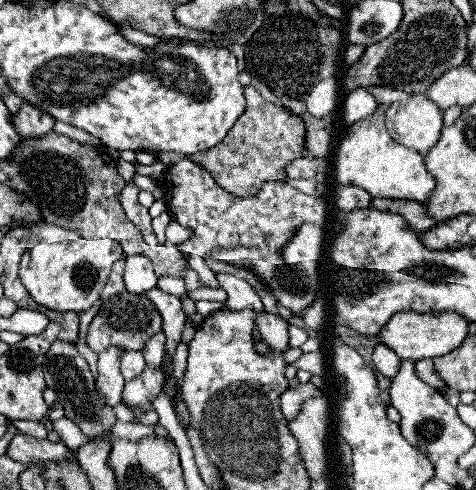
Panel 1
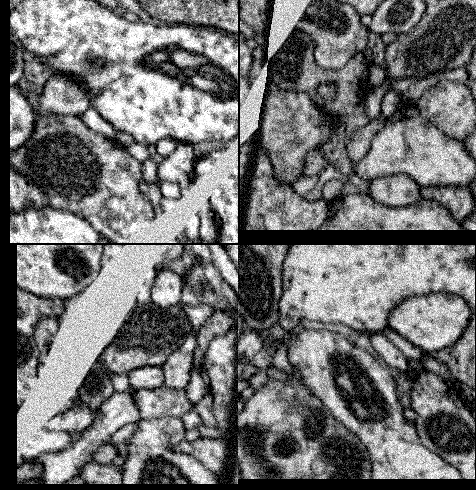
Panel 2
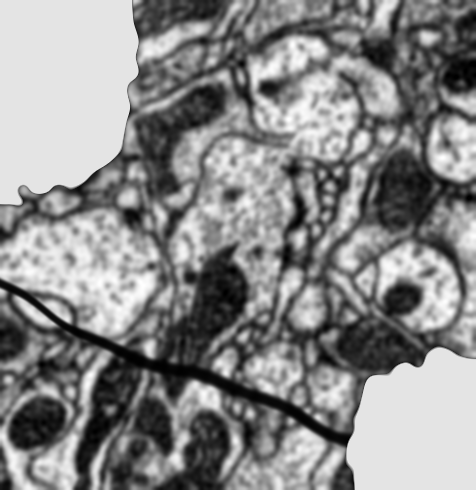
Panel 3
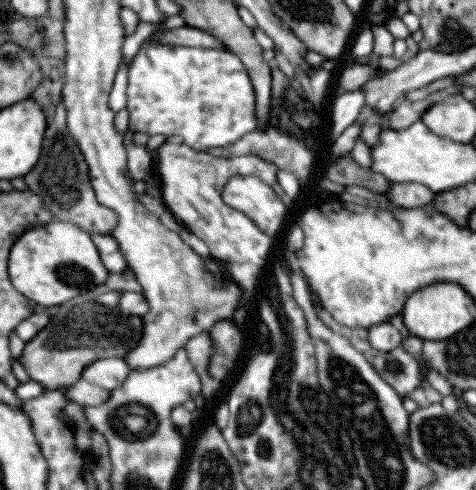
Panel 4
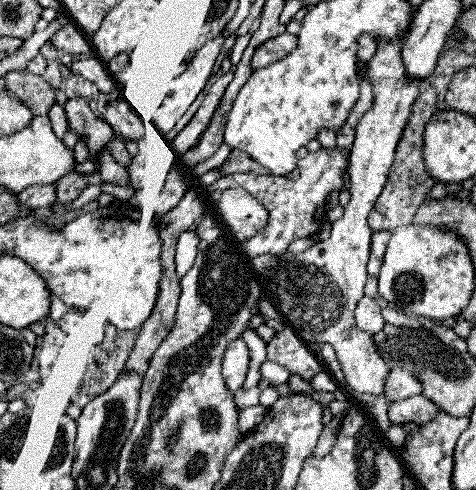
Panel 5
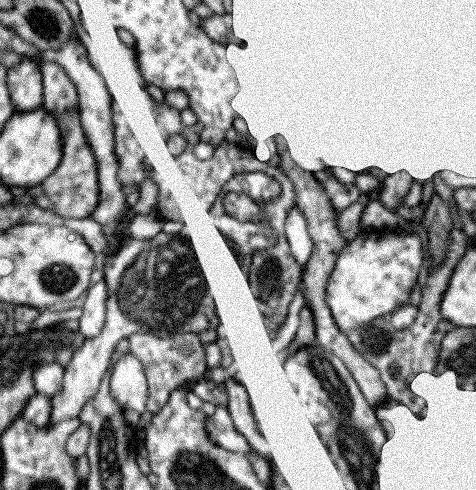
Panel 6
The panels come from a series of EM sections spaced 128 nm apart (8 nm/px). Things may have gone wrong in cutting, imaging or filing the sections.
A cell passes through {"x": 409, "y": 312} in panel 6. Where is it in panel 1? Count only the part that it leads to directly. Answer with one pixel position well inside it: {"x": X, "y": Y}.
{"x": 388, "y": 363}

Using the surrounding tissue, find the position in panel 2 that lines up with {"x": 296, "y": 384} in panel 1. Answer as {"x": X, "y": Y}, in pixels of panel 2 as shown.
{"x": 249, "y": 390}

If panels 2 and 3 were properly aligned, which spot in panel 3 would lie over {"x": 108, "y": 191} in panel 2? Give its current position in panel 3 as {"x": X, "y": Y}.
{"x": 368, "y": 222}

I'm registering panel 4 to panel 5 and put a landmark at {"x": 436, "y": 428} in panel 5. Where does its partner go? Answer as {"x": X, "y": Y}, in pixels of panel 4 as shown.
{"x": 56, "y": 410}

